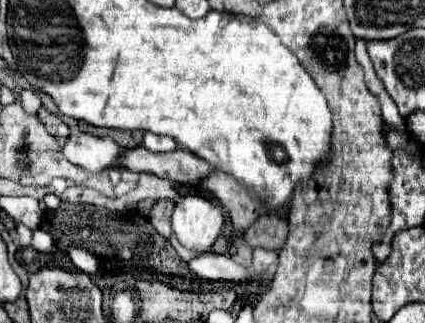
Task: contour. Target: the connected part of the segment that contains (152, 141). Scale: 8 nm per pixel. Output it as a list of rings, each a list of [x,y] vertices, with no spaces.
[[[143,132],[143,146],[151,152],[171,152],[177,148],[173,138],[169,136],[157,136],[153,132]]]

